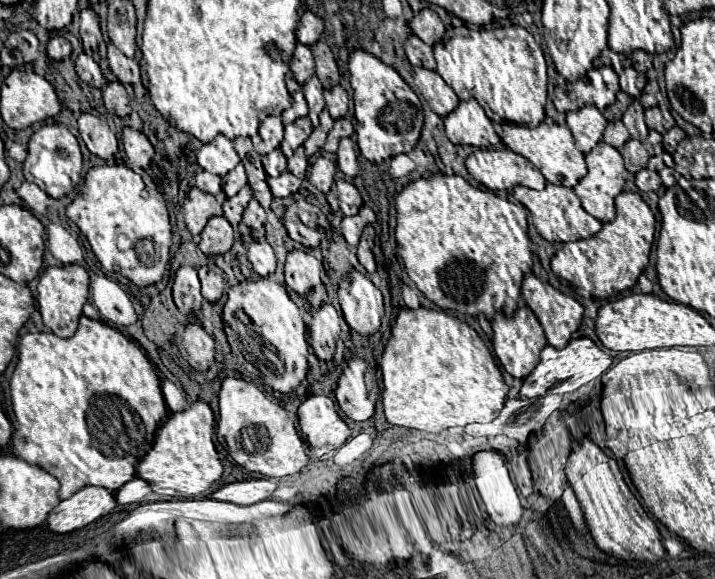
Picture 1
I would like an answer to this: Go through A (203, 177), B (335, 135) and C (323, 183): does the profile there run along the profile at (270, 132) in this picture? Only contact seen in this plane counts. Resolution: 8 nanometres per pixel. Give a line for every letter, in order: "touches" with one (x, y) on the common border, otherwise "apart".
A: apart
B: apart
C: apart

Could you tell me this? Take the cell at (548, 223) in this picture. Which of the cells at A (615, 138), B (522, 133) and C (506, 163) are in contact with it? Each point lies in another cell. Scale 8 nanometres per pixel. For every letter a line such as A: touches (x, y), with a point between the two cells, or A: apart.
A: apart
B: touches (559, 185)
C: touches (529, 187)

